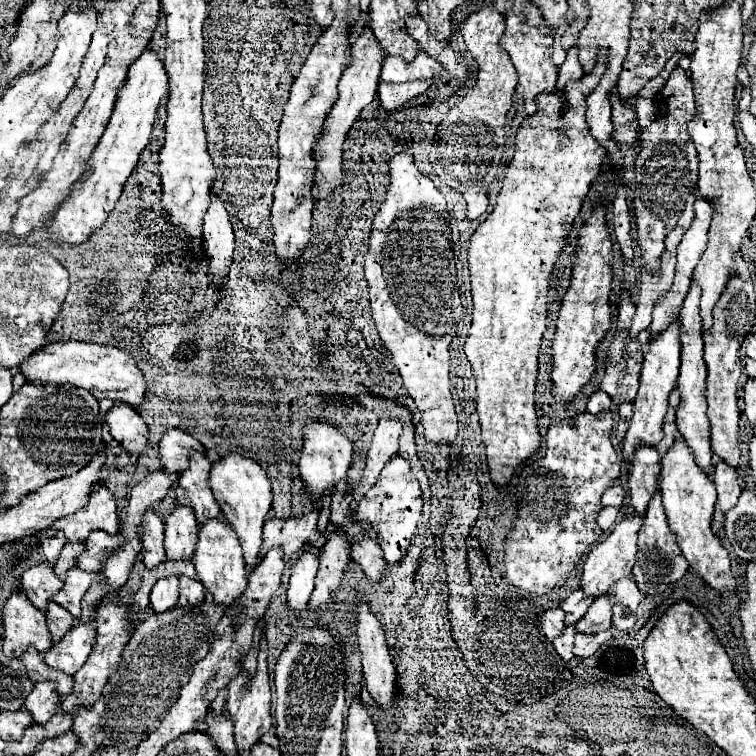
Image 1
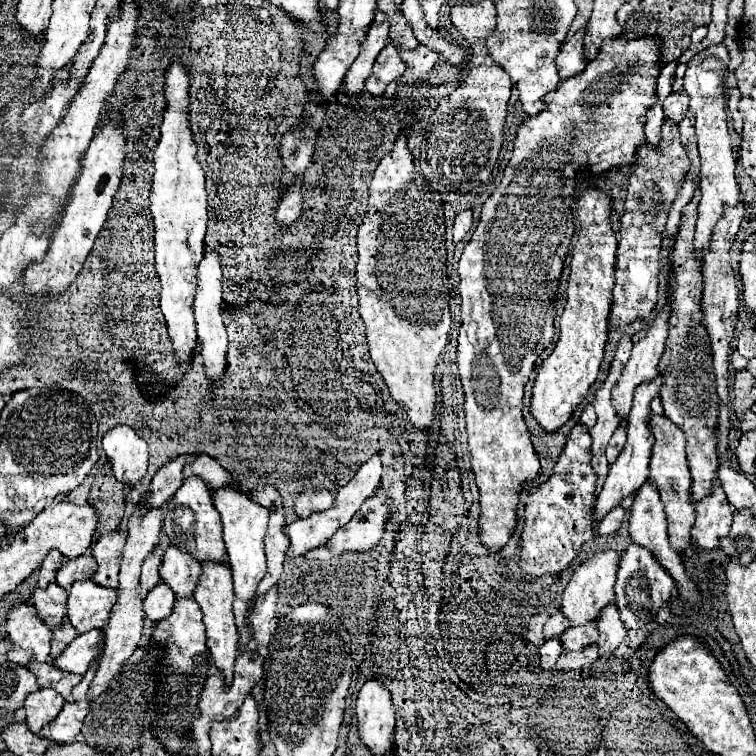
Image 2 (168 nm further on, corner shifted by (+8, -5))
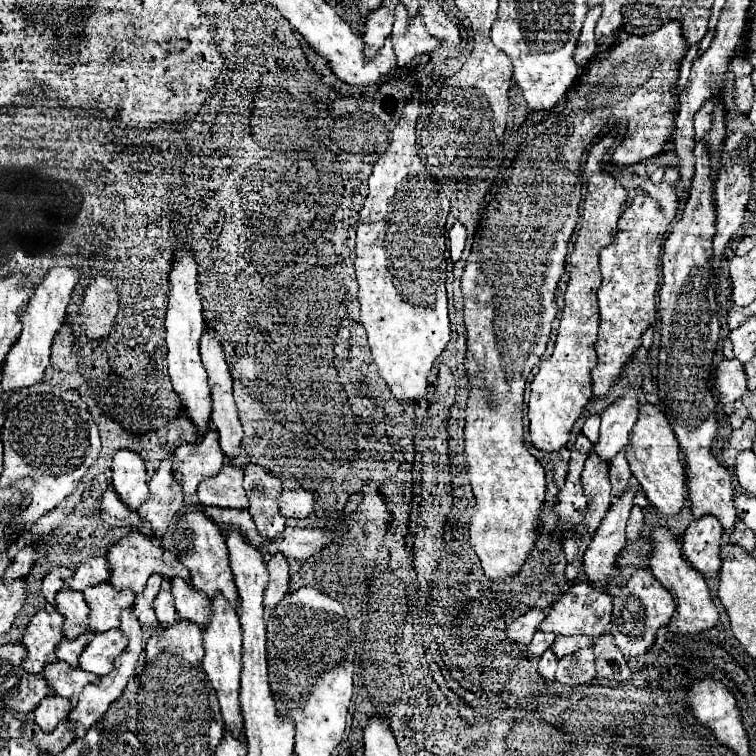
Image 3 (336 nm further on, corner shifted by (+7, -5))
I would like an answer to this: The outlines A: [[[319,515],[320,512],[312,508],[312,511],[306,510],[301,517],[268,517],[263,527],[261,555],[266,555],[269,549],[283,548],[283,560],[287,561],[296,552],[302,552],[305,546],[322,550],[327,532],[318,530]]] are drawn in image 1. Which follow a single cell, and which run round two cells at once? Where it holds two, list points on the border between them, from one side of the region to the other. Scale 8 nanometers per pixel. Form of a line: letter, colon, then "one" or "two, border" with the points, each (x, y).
A: one

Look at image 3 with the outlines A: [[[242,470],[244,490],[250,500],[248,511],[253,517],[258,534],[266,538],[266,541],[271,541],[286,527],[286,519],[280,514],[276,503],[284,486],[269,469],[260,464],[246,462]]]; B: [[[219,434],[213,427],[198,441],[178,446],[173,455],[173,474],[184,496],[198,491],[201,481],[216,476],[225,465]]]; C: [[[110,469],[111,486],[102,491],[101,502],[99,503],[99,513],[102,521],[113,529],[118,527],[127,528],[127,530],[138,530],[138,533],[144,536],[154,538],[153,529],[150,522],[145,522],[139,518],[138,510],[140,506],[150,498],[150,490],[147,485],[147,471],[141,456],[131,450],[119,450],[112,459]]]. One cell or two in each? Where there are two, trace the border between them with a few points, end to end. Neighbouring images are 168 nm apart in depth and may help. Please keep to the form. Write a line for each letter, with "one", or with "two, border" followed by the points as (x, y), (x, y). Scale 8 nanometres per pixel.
A: one
B: one
C: two, border (111, 485), (115, 495), (131, 510), (137, 511)

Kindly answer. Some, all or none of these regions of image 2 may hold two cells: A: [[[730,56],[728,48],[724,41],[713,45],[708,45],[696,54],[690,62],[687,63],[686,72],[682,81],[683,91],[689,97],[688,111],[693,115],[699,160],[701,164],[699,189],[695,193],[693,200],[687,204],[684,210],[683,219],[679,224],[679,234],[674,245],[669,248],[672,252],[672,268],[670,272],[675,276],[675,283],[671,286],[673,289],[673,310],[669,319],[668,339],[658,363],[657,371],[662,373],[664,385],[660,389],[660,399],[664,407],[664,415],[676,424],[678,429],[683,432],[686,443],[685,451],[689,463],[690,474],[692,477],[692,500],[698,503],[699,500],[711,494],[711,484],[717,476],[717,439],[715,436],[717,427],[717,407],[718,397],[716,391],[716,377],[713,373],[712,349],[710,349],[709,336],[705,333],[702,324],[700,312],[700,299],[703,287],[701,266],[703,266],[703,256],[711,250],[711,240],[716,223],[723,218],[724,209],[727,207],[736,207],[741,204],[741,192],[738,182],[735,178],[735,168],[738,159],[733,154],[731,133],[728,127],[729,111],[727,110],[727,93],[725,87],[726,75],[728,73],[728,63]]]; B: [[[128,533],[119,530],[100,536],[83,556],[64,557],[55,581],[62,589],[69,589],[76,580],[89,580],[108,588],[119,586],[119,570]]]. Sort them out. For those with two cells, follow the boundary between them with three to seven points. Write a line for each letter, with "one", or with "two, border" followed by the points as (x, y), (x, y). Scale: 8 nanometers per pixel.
A: two, border (698, 189), (700, 196), (696, 206), (692, 244), (694, 253), (701, 260)
B: two, border (90, 552), (96, 563), (96, 568), (91, 578)

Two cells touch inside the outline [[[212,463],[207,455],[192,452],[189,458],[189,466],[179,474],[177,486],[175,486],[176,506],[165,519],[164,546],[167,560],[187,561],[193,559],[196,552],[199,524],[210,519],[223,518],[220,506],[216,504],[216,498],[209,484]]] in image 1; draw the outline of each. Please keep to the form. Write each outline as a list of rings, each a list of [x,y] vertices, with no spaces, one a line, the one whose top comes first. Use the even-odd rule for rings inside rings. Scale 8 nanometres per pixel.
[[[192,452],[189,466],[179,474],[175,486],[176,504],[191,507],[198,524],[223,518],[209,484],[210,470],[212,463],[207,455]]]
[[[176,504],[172,512],[166,516],[164,529],[167,560],[187,561],[193,559],[199,531],[194,510],[191,507]]]

